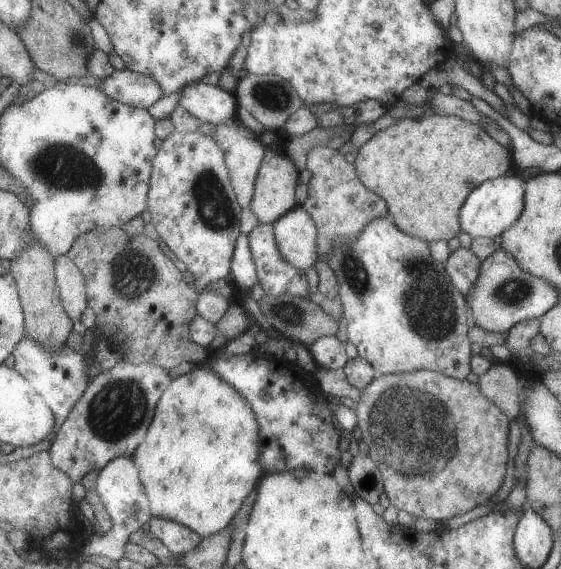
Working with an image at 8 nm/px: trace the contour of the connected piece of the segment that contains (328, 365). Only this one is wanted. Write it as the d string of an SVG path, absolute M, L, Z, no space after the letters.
M333 335L319 337L307 350L314 363L326 370L342 369L348 360L344 343Z

